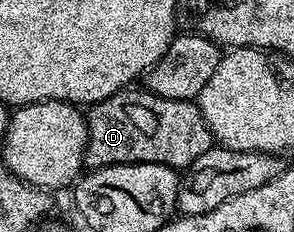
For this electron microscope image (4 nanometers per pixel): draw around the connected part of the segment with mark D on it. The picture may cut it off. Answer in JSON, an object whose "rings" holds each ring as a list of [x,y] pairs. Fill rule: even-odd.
{"rings":[[[140,87],[121,89],[120,92],[102,99],[87,110],[88,146],[84,156],[85,166],[101,169],[104,165],[133,165],[134,163],[158,163],[183,171],[214,147],[214,138],[196,101],[162,99]]]}

